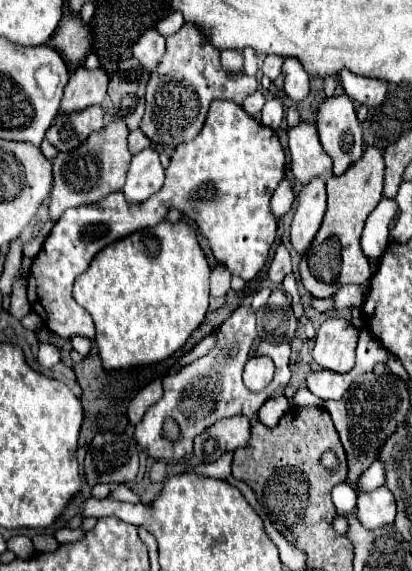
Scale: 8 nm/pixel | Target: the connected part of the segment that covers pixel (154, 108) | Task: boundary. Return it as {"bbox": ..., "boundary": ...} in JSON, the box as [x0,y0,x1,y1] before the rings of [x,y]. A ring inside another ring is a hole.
{"bbox":[140,23,258,149],"boundary":[[[194,23],[166,37],[166,53],[150,73],[146,87],[146,111],[140,121],[142,133],[164,147],[174,149],[176,145],[190,141],[200,133],[210,101],[230,99],[242,105],[242,101],[258,89],[258,79],[246,73],[228,73],[220,65],[218,49],[210,43],[204,31]]]}

